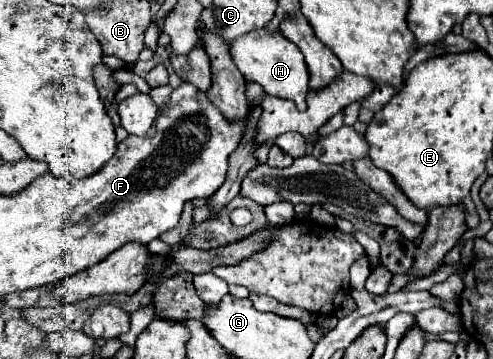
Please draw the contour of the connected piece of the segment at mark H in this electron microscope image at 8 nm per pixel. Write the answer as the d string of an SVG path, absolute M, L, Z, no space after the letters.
M257 29L245 37L239 37L231 49L231 57L237 63L243 77L259 83L267 95L289 99L297 105L299 111L307 109L307 93L309 93L309 71L303 59L303 53L285 39L281 33L269 33L265 29Z

